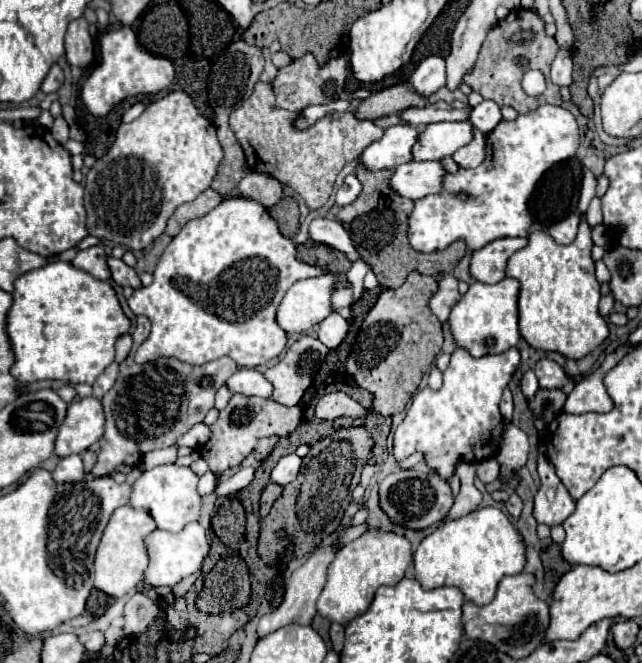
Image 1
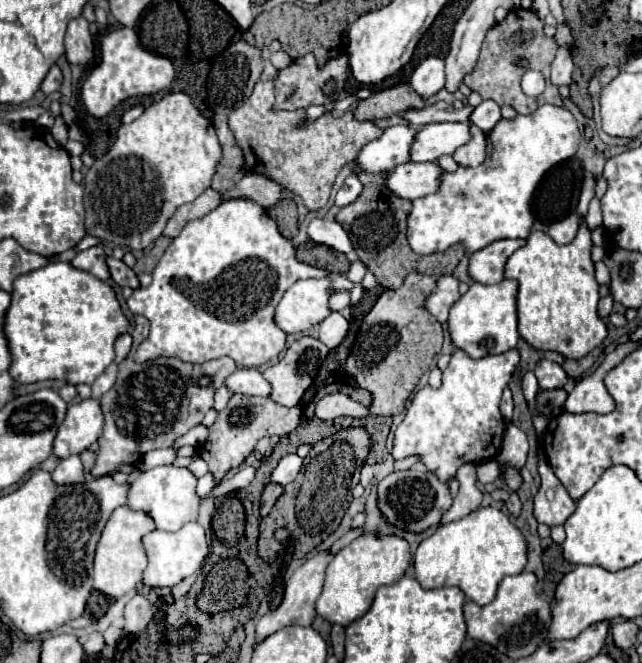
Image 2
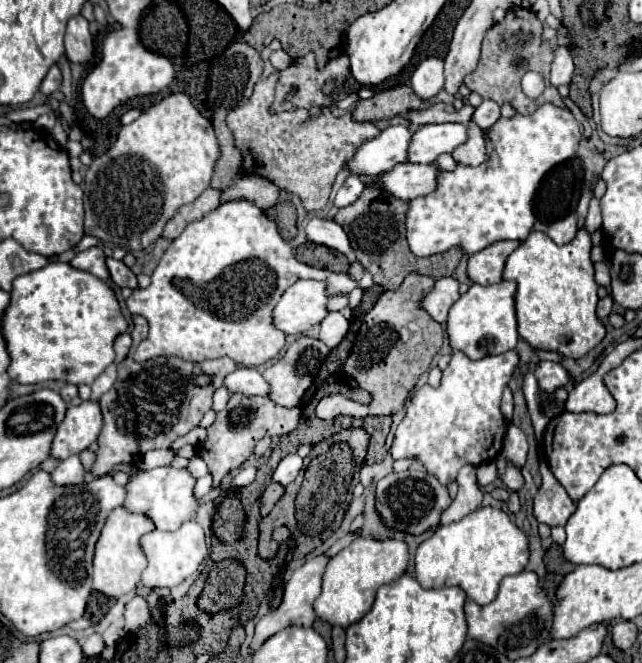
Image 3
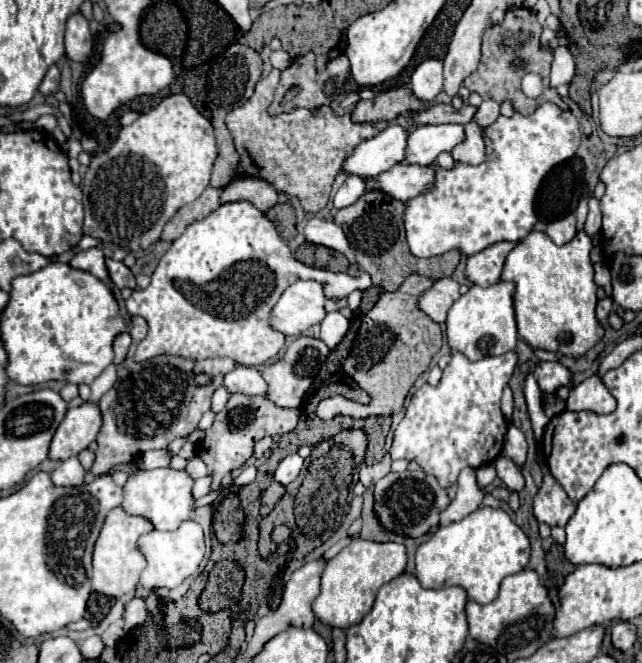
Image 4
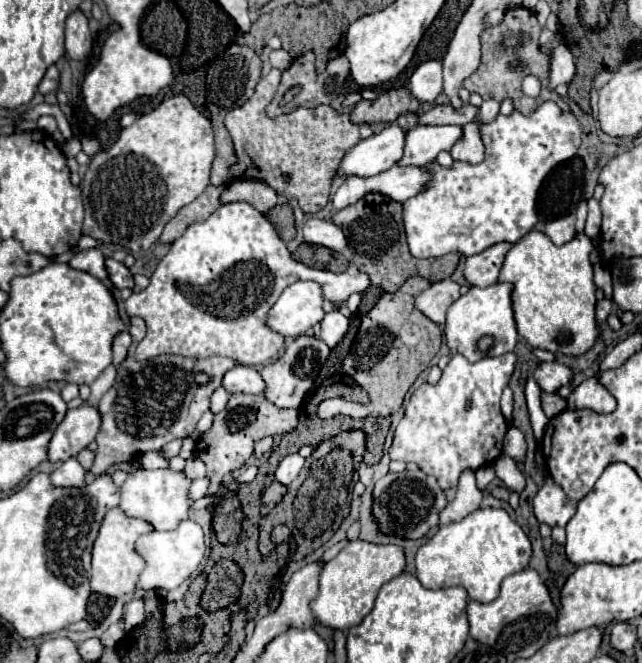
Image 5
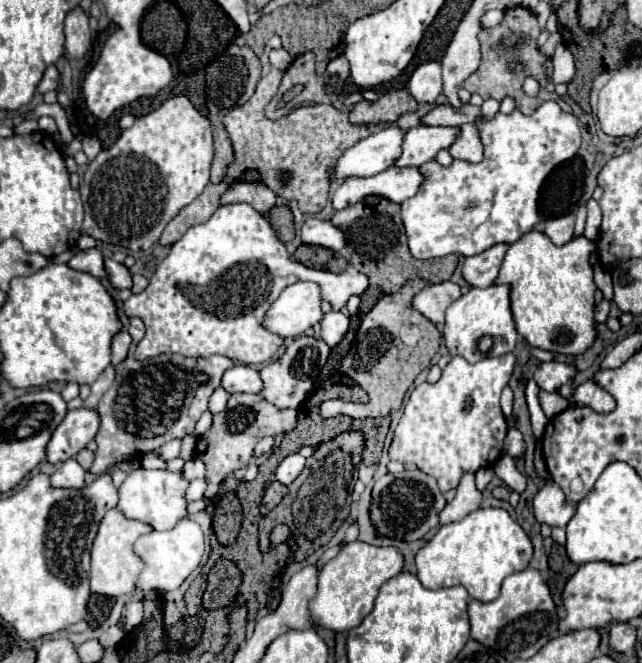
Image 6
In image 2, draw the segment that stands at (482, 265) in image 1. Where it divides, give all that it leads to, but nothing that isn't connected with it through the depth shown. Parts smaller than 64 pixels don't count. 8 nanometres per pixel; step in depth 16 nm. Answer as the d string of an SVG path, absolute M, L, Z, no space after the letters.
M524 238L496 240L496 242L488 244L488 248L474 252L470 256L470 268L468 268L470 276L482 284L496 284L496 282L504 280L504 268L506 268L508 256L512 256L512 252L516 252L524 244L526 244Z

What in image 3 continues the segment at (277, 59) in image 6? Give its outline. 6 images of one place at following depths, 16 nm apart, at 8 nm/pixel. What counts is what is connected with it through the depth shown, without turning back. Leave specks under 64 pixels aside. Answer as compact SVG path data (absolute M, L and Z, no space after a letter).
M278 50L278 52L272 52L270 62L272 62L272 66L274 66L276 70L284 70L284 68L292 62L292 58L290 58L284 50Z

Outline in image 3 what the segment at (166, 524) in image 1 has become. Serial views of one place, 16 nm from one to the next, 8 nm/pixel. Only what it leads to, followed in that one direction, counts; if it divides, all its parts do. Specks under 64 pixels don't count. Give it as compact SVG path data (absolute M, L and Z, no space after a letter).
M162 466L154 470L144 470L126 484L128 496L124 506L130 512L144 512L146 516L150 516L158 530L178 530L184 522L196 518L198 498L194 496L194 486L196 478L186 468Z

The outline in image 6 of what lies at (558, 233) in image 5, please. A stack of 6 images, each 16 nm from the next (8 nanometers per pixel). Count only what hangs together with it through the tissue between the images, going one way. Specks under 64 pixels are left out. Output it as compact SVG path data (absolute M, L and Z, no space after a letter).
M566 214L566 216L560 216L560 218L552 218L552 220L546 220L544 224L544 234L556 244L556 246L562 246L566 242L572 240L574 236L574 214Z

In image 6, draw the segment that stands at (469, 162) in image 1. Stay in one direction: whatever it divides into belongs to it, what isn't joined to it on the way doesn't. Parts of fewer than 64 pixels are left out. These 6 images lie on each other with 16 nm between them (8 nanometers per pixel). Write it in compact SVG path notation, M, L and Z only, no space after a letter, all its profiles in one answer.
M474 122L460 126L460 138L452 144L450 154L456 160L468 160L472 164L478 164L484 158L484 146L480 144L480 134Z

